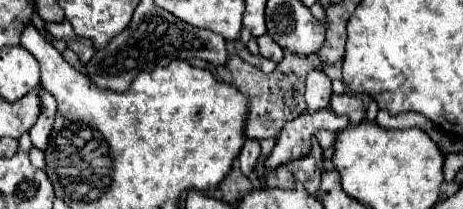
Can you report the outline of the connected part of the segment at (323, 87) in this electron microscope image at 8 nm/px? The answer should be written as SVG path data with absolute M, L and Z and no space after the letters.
M310 71L306 79L306 103L308 111L320 111L330 105L332 97L332 81L322 71Z

